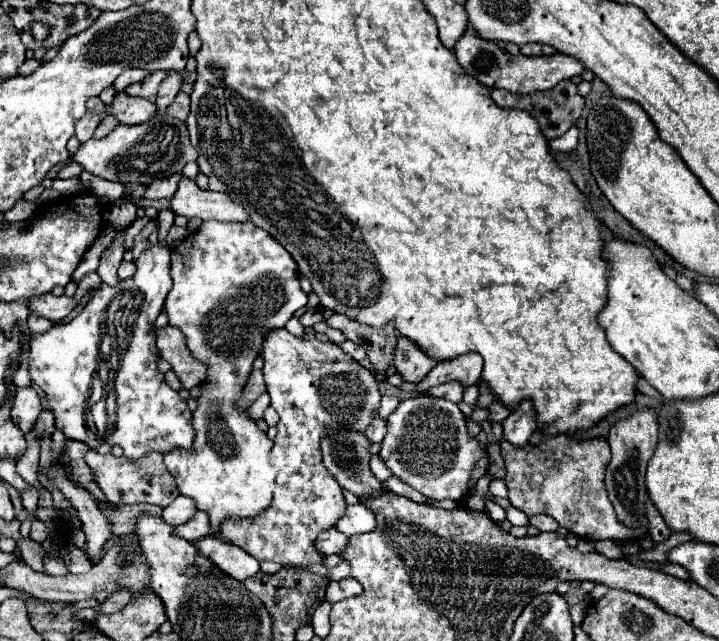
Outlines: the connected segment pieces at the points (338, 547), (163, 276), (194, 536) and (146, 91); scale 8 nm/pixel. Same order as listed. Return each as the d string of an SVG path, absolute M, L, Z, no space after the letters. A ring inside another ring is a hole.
M328 528L318 536L318 550L322 554L342 554L342 548L346 548L348 538L342 536L336 528Z
M148 244L148 248L136 258L136 274L130 280L120 280L118 288L100 284L92 300L80 310L80 314L62 326L52 326L44 334L34 334L30 342L30 376L46 392L48 408L54 412L56 428L60 428L68 440L86 442L92 450L106 442L118 444L124 456L134 460L150 450L168 452L172 448L192 448L194 428L190 426L192 412L186 402L164 384L164 374L158 372L158 350L154 346L156 330L154 320L162 312L166 294L172 288L170 278L170 248L166 244Z
M196 512L188 524L176 528L174 532L190 542L198 542L200 538L210 534L210 518L206 516L206 512Z
M158 70L158 72L152 72L146 80L138 82L138 84L130 84L124 92L130 94L130 96L140 96L140 98L146 98L150 102L156 100L156 94L158 94L158 84L166 78L166 72Z

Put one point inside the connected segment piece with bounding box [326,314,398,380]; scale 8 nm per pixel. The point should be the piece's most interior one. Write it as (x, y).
(379, 343)

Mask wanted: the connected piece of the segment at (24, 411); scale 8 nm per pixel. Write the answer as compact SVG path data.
M32 386L18 388L12 404L12 422L26 434L36 424L40 412L42 412L42 404L36 390Z

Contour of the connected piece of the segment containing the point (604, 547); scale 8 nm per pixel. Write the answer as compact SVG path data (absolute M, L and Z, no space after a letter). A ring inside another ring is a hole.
M594 542L594 548L596 548L596 552L600 552L600 554L604 554L606 558L610 559L622 559L624 558L624 554L618 544L615 542Z

